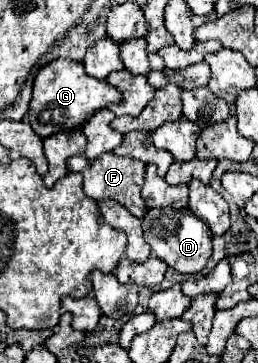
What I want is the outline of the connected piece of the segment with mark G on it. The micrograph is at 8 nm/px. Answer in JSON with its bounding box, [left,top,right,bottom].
[29,59,123,137]

